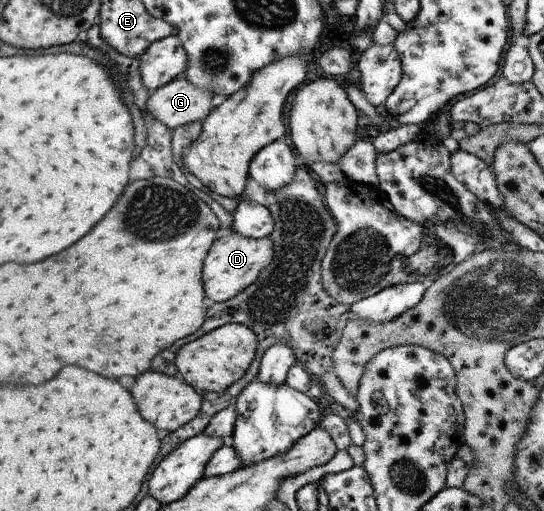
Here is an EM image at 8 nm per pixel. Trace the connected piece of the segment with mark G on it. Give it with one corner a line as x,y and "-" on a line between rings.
183,76
150,93
148,116
174,130
192,122
203,122
212,110
212,92
196,88

